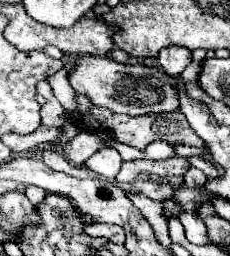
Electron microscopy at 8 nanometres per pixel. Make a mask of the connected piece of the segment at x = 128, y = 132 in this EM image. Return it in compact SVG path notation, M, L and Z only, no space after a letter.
M76 95L76 125L80 125L84 131L88 133L108 133L110 137L114 137L116 141L120 143L126 143L126 145L132 145L132 147L138 147L138 149L144 149L146 145L150 145L152 141L156 139L162 139L162 141L168 141L170 145L192 145L192 147L202 147L202 139L200 135L194 133L194 129L186 123L186 117L180 113L180 111L174 111L174 113L158 113L158 115L142 115L142 117L126 117L126 115L116 115L108 109L102 109L102 107L96 107L86 95Z

